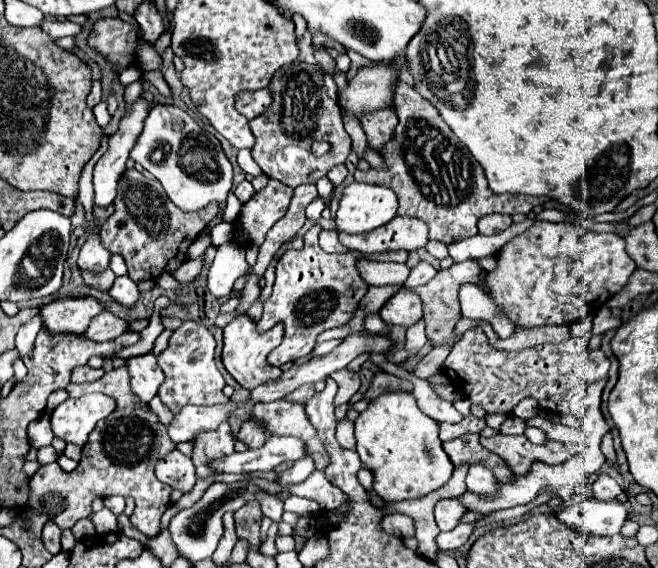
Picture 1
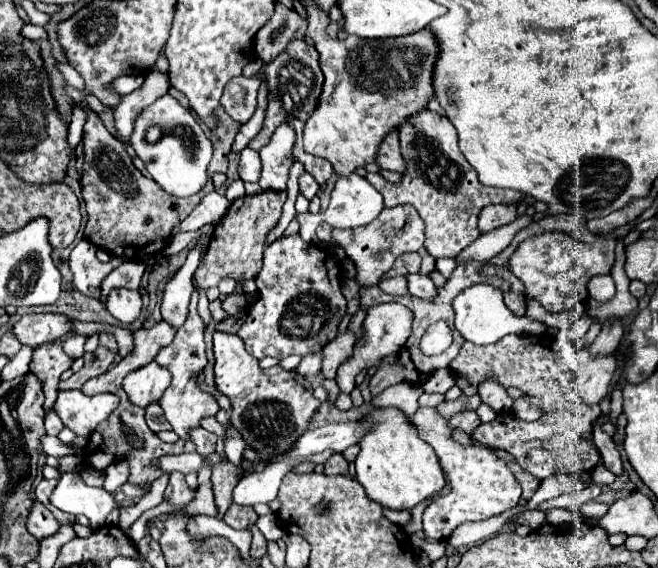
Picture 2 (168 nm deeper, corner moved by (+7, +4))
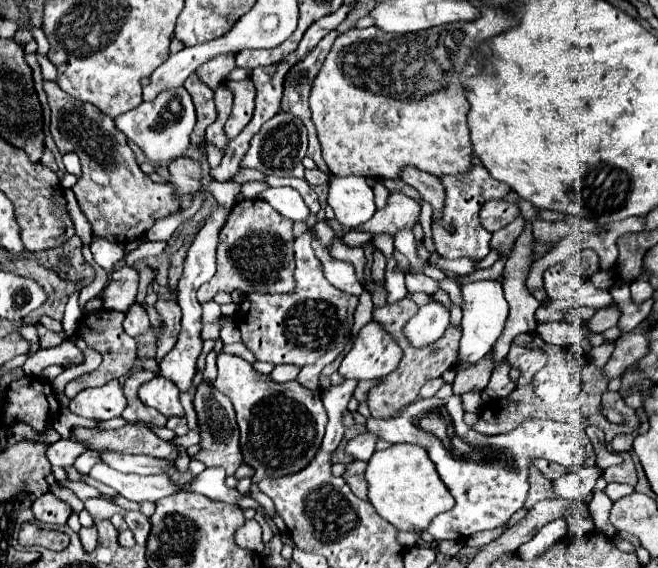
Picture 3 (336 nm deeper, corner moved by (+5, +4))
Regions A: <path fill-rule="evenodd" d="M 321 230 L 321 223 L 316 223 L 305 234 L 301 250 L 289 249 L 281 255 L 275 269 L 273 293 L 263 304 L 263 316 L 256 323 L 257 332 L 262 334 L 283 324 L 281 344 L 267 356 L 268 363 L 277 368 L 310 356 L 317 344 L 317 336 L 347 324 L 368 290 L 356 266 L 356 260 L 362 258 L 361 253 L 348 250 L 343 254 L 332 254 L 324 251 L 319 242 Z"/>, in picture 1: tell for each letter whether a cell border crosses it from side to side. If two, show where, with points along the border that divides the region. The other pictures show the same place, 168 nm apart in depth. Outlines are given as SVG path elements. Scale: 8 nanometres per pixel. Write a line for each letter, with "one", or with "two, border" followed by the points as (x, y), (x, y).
A: one

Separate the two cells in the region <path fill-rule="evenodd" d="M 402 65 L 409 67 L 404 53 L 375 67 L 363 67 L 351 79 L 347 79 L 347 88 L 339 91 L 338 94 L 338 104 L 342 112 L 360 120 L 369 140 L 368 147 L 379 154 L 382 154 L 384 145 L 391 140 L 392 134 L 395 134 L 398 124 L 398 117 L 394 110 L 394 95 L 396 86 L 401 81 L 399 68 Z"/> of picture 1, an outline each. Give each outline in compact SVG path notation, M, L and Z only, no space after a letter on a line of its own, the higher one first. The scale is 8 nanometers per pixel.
M404 53L379 63L375 67L363 67L347 79L347 88L339 91L338 104L342 112L360 116L383 109L394 108L394 95L400 80L399 68L408 66Z
M394 108L362 115L360 116L360 122L369 140L368 147L382 154L384 145L391 140L398 124L398 117Z

